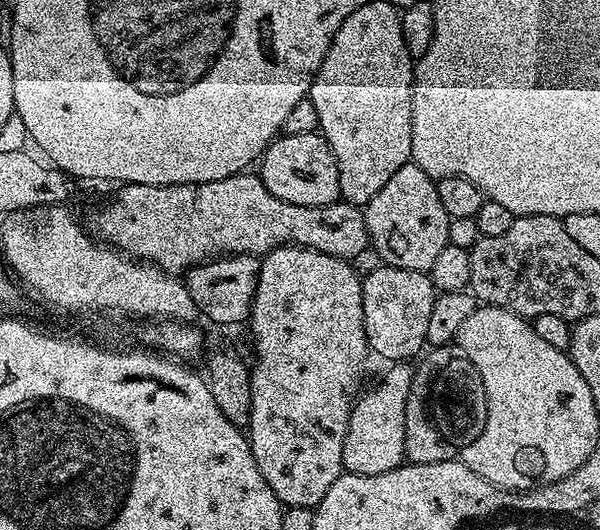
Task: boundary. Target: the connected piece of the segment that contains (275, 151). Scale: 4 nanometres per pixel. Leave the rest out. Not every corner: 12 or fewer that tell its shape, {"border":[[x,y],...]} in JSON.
{"border":[[319,132],[276,136],[258,161],[269,194],[320,208],[340,199]]}

